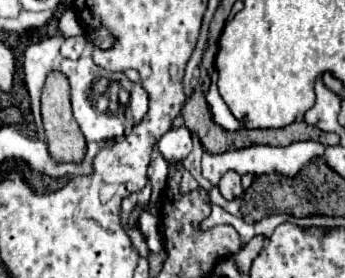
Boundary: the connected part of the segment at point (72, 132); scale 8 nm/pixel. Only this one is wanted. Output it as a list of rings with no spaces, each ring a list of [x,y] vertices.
[[[51,70],[51,74],[47,74],[47,82],[41,94],[41,116],[43,116],[43,128],[45,128],[47,146],[49,146],[51,156],[61,162],[81,162],[85,156],[85,138],[71,114],[67,76],[59,70]]]

